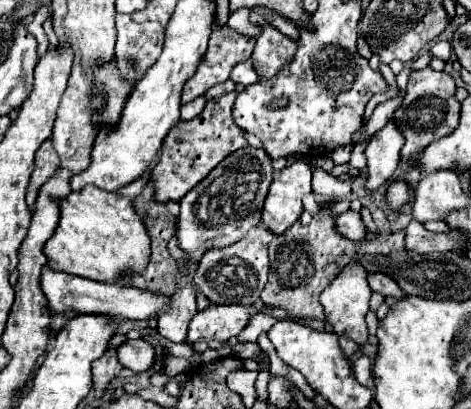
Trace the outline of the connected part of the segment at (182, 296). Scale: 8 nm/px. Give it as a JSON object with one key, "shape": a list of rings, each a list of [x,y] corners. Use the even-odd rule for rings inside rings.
{"shape":[[[187,284],[185,288],[177,290],[177,306],[169,310],[169,314],[161,314],[157,330],[169,340],[185,342],[187,326],[191,318],[197,314],[197,302],[195,302],[195,286]]]}

